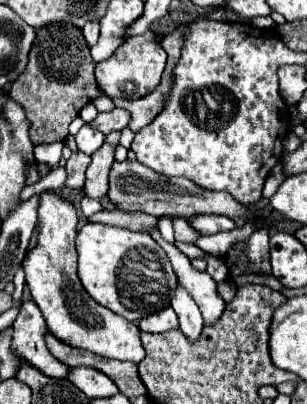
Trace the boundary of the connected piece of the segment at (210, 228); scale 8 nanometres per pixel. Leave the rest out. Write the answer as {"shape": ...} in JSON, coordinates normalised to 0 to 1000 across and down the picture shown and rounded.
{"shape":[[[629,535],[622,540],[622,554],[629,564],[661,584],[661,579],[707,579],[707,574],[726,574],[726,569],[759,569],[765,564],[765,550],[759,545],[739,545],[733,535]]]}

